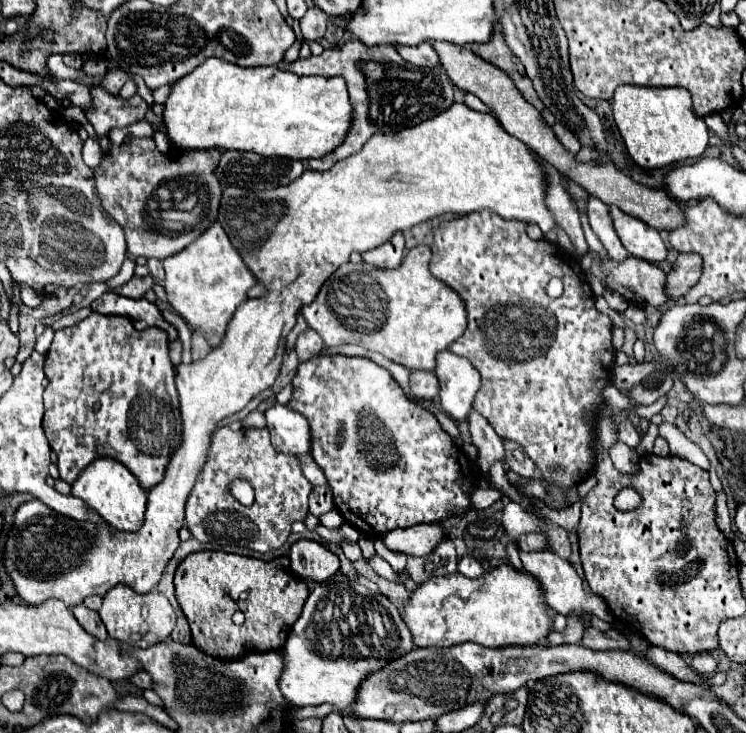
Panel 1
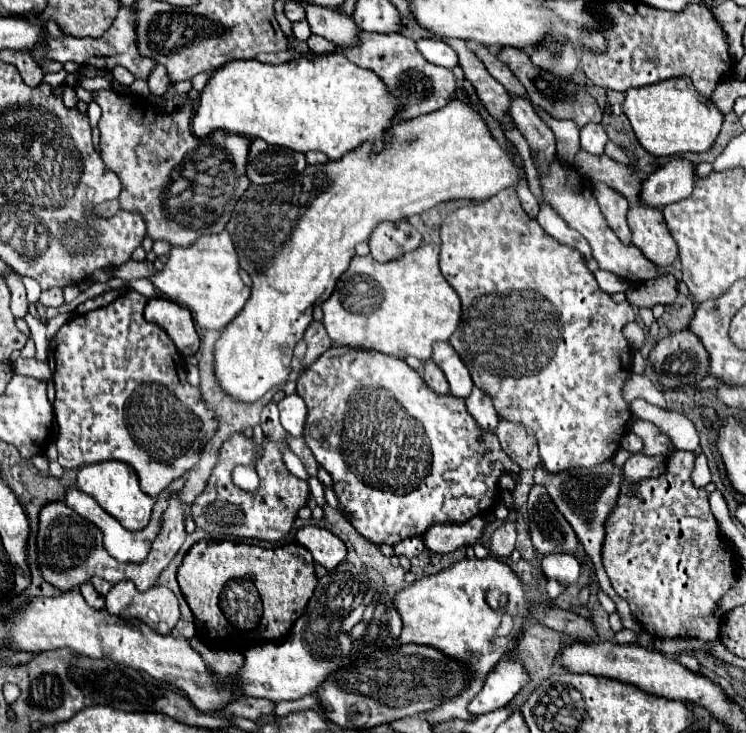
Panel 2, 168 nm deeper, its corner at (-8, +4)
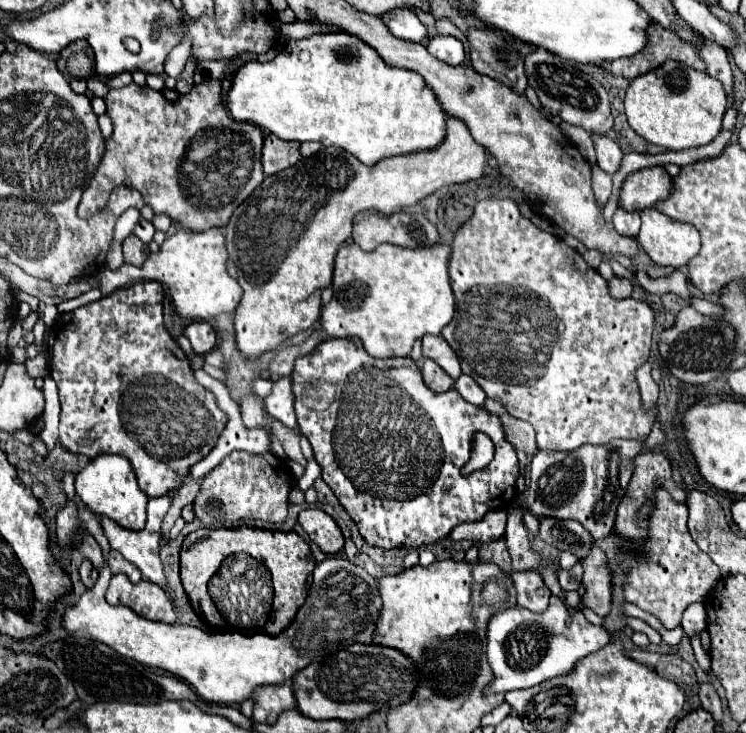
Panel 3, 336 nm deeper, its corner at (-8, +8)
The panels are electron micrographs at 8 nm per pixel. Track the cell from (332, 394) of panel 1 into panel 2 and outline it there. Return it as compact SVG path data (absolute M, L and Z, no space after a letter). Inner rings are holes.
M331 347L327 349L313 365L309 365L301 377L297 379L297 395L307 405L307 425L305 425L305 441L309 449L313 451L317 463L333 477L333 491L341 503L341 507L351 513L353 527L371 543L385 543L395 545L411 535L425 533L435 523L465 523L467 519L475 515L485 515L487 511L493 511L499 499L499 477L507 471L519 473L519 467L503 453L499 447L499 441L493 433L485 435L485 443L479 443L481 427L473 421L469 411L465 409L465 403L453 395L437 395L433 389L425 385L425 381L419 377L417 371L413 371L403 359L383 355L379 351L365 351L357 347Z

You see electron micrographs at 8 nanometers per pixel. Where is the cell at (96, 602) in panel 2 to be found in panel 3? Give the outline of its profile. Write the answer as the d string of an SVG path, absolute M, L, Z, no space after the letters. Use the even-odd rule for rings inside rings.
M83 559L81 565L79 565L79 575L81 575L81 581L91 589L97 581L97 569L93 567L93 563L89 559Z

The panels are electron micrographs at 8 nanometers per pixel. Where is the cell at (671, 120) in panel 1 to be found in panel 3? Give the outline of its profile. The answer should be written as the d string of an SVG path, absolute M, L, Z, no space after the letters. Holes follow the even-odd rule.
M667 61L667 83L659 73L649 71L633 79L625 95L625 115L629 125L653 145L665 149L691 149L711 143L721 131L721 119L727 109L727 97L721 89L721 81L715 81L703 71L695 71L689 65Z

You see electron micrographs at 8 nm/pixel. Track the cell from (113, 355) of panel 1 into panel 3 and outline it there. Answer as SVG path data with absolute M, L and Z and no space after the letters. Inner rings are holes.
M157 281L135 283L117 289L103 299L61 313L49 327L47 359L49 373L57 383L61 401L59 441L77 455L95 457L115 453L129 459L137 483L149 497L163 497L179 489L191 467L215 445L227 423L227 415L217 407L213 393L195 381L187 355L163 325L165 291Z

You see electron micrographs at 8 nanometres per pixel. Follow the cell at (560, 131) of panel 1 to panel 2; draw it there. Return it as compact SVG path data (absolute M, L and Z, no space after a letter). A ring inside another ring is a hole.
M589 123L581 129L581 149L593 153L593 155L601 155L603 147L607 143L607 133L603 131L603 127L599 123Z

